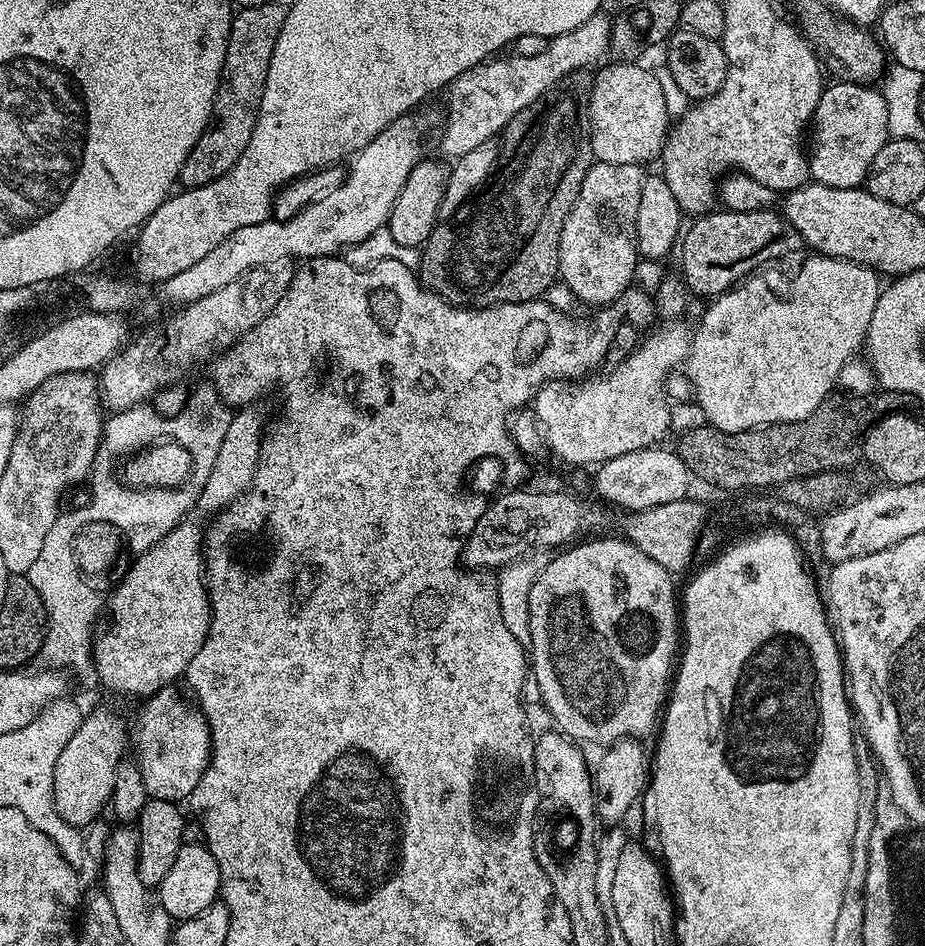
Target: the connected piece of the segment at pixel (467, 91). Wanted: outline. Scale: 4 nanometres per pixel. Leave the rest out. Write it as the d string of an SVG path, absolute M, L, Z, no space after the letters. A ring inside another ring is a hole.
M597 14L573 32L551 37L548 48L540 54L533 57L510 54L505 60L492 58L462 73L452 81L447 93L448 121L440 140L441 150L451 158L458 158L470 154L474 146L482 146L482 142L499 137L515 116L531 109L562 78L591 69L591 64L599 65L599 60L609 55L611 43L612 20Z

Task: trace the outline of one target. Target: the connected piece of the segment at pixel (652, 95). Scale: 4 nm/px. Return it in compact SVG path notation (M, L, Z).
M616 62L620 64L612 64L609 68L601 67L600 73L595 73L592 82L592 100L588 103L588 115L592 117L592 154L593 157L601 164L638 164L641 166L647 165L647 160L652 160L661 155L664 150L664 142L670 131L670 117L666 106L666 88L660 85L660 80L652 72L647 72L642 65L636 64L640 62Z

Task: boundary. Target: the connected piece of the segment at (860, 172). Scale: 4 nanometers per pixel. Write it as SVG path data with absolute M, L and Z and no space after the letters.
M832 82L832 84L823 89L820 94L820 101L816 107L816 114L814 117L814 128L816 124L816 133L812 136L812 152L810 148L810 176L815 183L825 184L831 188L860 188L868 179L868 172L872 169L872 163L874 158L878 158L878 150L882 150L882 146L887 144L890 135L888 133L887 126L887 102L884 99L884 95L880 90L867 84L850 84L847 82Z

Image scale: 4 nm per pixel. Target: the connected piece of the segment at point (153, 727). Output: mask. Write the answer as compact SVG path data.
M172 686L159 689L141 703L144 705L136 716L136 729L133 727L130 732L130 748L131 751L132 748L136 751L134 763L140 769L149 797L184 802L191 792L193 795L199 789L202 770L208 768L212 737L208 735L208 724L204 721L204 713L193 707L191 703L188 705L174 689L175 687Z

